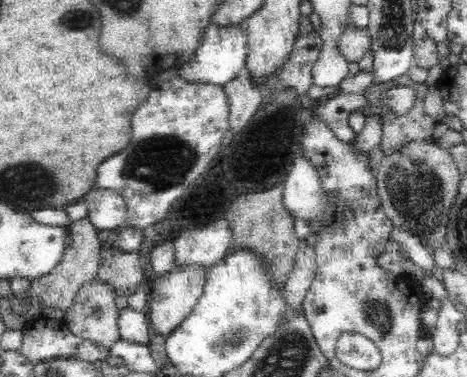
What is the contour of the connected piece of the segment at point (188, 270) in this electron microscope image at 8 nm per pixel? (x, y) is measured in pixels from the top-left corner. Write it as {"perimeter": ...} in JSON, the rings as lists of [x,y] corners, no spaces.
{"perimeter":[[[185,266],[160,275],[147,312],[154,332],[165,337],[169,336],[196,307],[203,295],[205,284],[207,284],[207,270],[201,266]]]}

